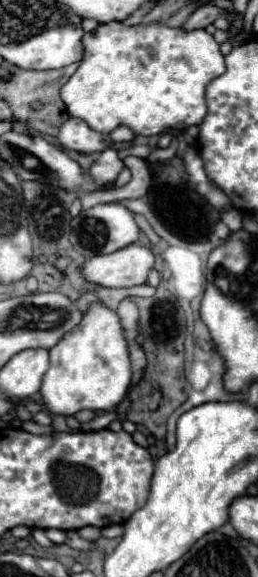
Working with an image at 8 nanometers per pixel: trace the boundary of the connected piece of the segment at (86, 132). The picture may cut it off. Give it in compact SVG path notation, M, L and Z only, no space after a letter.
M69 117L61 125L57 139L65 149L79 153L101 153L113 145L107 133L93 131L85 121L79 121L75 117Z

